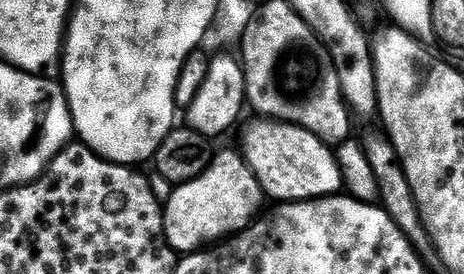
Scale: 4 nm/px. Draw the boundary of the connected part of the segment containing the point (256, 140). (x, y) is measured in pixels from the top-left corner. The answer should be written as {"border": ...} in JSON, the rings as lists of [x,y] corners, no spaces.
{"border":[[[256,119],[244,133],[242,156],[252,168],[252,174],[260,180],[260,185],[273,202],[315,201],[317,197],[330,197],[344,189],[344,176],[336,154],[325,142],[297,125],[290,125],[275,119]]]}

